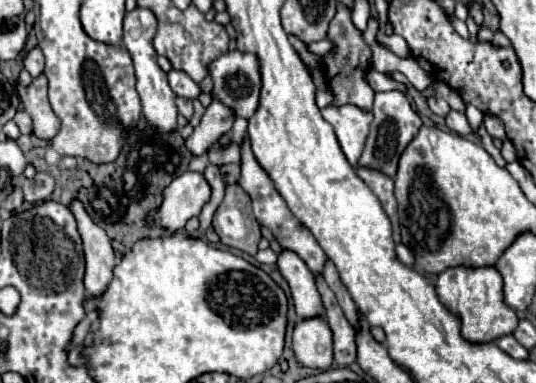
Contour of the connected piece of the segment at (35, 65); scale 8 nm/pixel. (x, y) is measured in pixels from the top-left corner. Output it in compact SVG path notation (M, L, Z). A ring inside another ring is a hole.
M35 46L33 50L29 50L29 52L27 52L27 56L25 56L23 64L25 64L25 68L29 70L29 74L31 74L33 78L35 78L35 76L39 76L39 74L43 72L45 58L43 58L43 52L39 50L39 46Z

